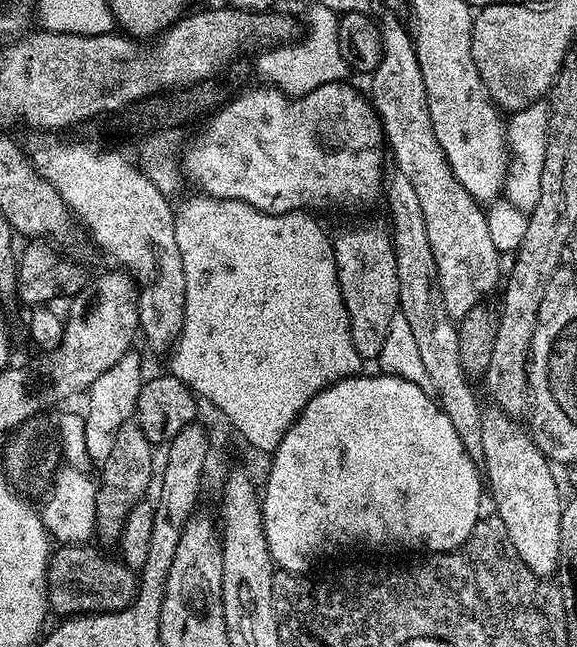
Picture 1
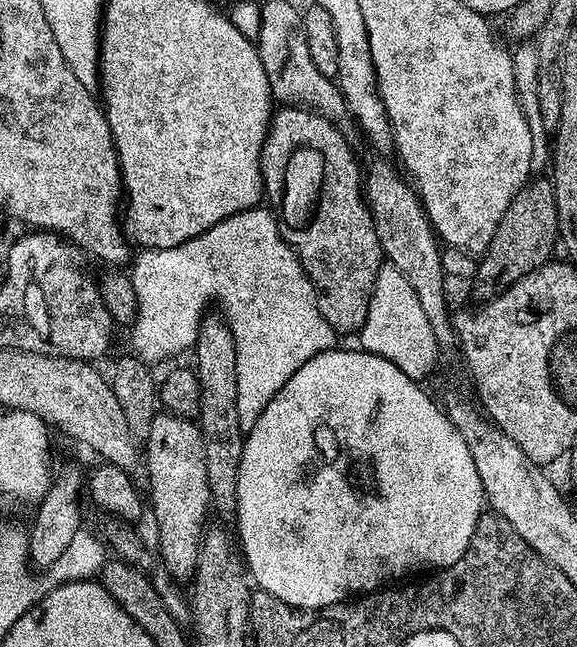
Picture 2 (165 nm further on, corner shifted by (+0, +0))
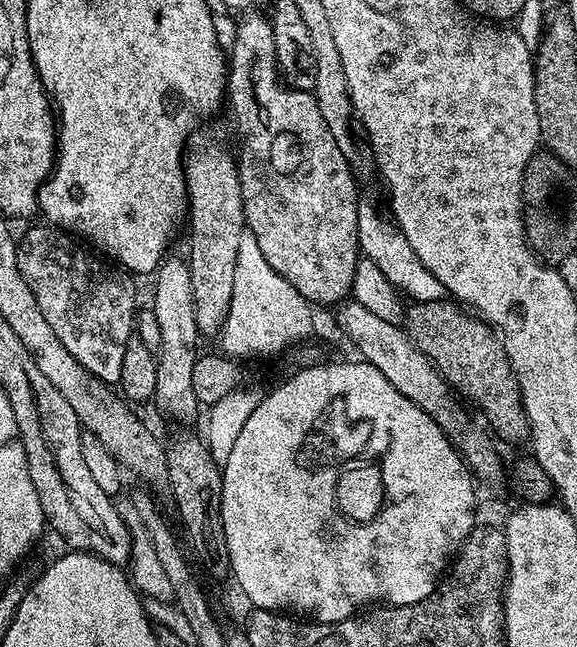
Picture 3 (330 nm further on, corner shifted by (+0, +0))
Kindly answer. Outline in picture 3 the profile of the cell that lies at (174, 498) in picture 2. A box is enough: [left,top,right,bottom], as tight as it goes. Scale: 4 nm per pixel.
[150,255,202,426]

